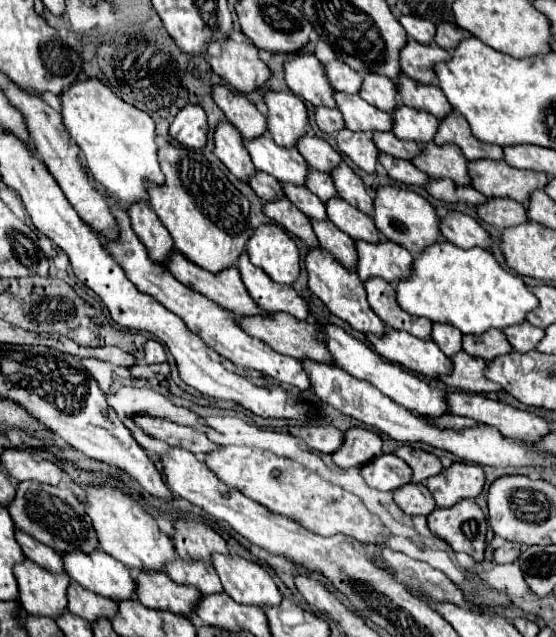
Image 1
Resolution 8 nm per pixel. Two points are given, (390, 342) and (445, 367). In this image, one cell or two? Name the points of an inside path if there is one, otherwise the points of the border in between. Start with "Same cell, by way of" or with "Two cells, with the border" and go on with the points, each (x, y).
Same cell, by way of (403, 351)

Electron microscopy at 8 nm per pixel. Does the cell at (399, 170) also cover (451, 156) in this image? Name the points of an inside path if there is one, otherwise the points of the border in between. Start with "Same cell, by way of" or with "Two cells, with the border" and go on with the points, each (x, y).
Two cells, with the border (411, 161), (411, 163), (413, 163), (415, 167), (418, 167), (421, 171), (423, 171), (423, 173), (426, 173), (432, 180)

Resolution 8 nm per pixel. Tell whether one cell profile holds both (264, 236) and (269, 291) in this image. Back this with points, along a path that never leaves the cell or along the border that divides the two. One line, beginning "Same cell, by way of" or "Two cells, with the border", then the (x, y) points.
Two cells, with the border (246, 250), (251, 263), (260, 267), (260, 270), (263, 270), (264, 274), (268, 275), (268, 278), (277, 283), (292, 285)

